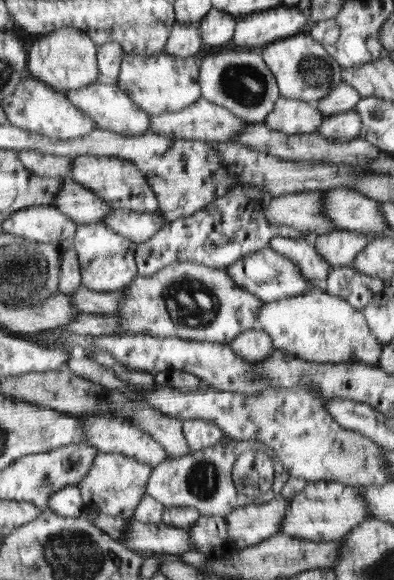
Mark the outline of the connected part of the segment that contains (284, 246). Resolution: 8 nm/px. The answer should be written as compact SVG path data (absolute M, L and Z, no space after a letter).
M277 236L272 239L271 247L281 255L285 254L287 258L291 258L304 272L305 278L311 282L313 288L326 289L331 264L317 250L312 238L295 239Z

